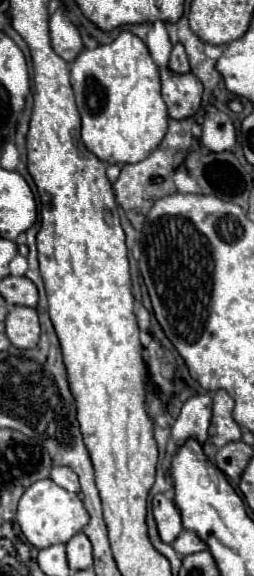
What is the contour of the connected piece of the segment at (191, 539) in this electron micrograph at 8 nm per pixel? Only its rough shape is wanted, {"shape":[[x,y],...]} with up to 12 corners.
{"shape":[[182,530],[172,546],[180,556],[208,548],[196,532]]}

